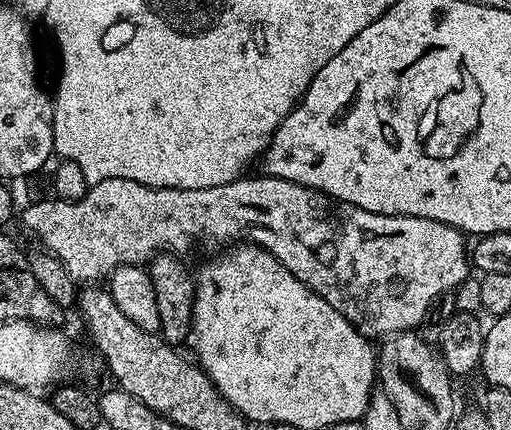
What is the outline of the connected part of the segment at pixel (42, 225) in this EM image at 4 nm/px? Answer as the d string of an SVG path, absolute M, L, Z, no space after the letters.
M265 173L259 176L259 179L239 177L208 189L168 189L140 185L127 179L105 179L90 185L79 200L49 197L32 204L23 213L22 223L82 285L97 284L117 267L129 263L149 264L159 253L190 251L198 239L210 247L231 241L257 243L371 341L418 329L425 321L433 299L440 298L445 291L446 294L453 292L455 287L471 278L467 236L452 225L411 215L368 213L356 205L325 195L323 191Z

